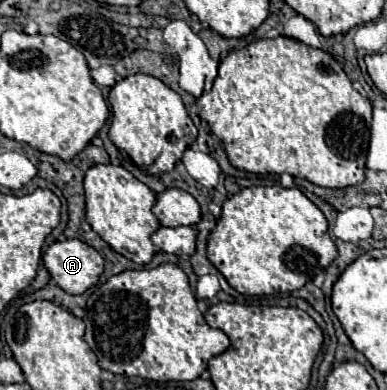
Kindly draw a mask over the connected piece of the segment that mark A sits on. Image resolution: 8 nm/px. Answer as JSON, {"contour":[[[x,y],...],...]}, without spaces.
{"contour":[[[79,239],[57,241],[43,253],[43,265],[55,283],[69,295],[81,295],[103,273],[103,257]]]}

